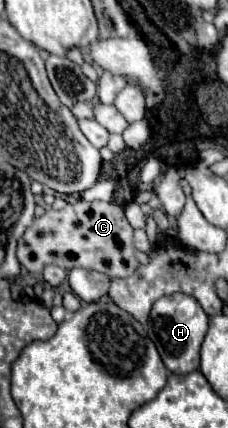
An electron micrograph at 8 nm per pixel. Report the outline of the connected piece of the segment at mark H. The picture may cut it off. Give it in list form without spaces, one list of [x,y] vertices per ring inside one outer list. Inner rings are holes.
[[[171,294],[159,298],[151,310],[147,334],[157,346],[157,352],[169,372],[187,374],[199,370],[199,350],[207,334],[207,314],[203,312],[195,298],[187,294]]]

